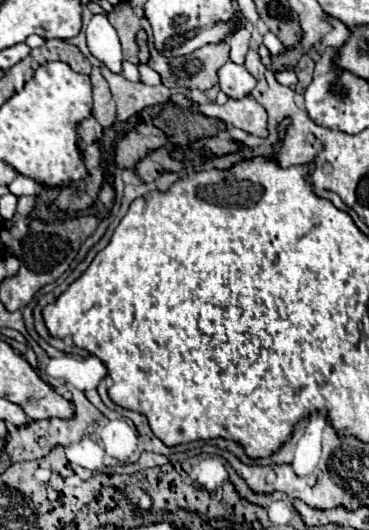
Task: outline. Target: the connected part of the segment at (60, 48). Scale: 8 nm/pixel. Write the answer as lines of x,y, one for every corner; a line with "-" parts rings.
63,40
45,42
41,48
31,50
31,56
27,60
33,62
33,70
37,70
37,66
41,66
41,64
45,64
49,60
65,60
75,72
81,72
81,74
91,72
89,60
73,44
63,42

